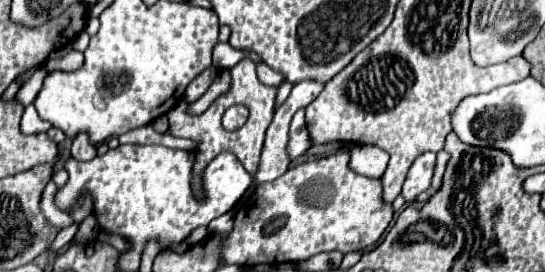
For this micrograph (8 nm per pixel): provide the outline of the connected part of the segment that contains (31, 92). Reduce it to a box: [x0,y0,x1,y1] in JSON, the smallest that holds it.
[16,67,46,107]

